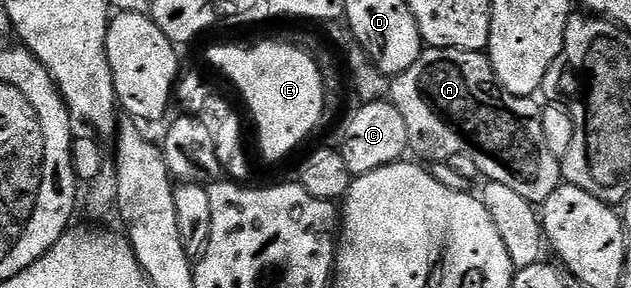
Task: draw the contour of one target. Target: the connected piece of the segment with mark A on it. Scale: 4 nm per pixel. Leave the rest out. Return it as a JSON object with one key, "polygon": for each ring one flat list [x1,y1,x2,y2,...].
{"polygon":[[425,47,421,51,419,58,414,62,414,66,410,66,410,70,400,73,391,81,392,96,390,95,390,103,396,107,398,114,402,114,402,122,406,122,406,130,408,131,408,142,411,151,417,152,421,156,419,159,424,162,446,162,450,158,454,158,454,154,462,154,465,158,471,158,474,166,478,166,480,176,488,182,502,182,502,186,507,186,510,190,514,190,518,194,522,194,522,198,526,198,534,206,543,205,546,198,550,198,550,194,554,194,554,190,560,187,562,183,562,160,561,157,550,154,550,150,546,146,546,138,542,134,542,108,537,101,531,96,515,96,510,94,496,80,496,75,492,69,492,64,488,61,484,52,467,52,466,50,450,50,449,48,429,48]]}

